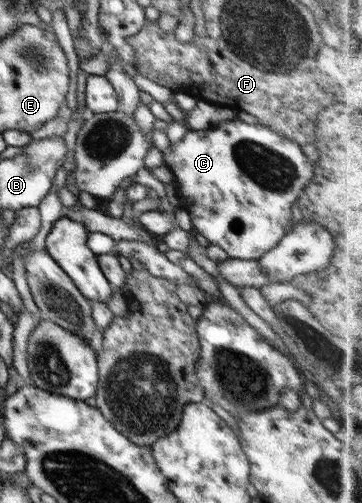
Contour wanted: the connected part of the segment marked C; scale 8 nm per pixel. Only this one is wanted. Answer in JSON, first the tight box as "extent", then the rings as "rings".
{"extent":[166,118,314,260],"rings":[[[239,118],[232,120],[222,120],[222,122],[206,128],[206,130],[189,130],[183,139],[170,147],[166,154],[166,166],[171,170],[175,177],[176,184],[180,187],[181,198],[183,198],[180,208],[186,210],[193,219],[193,227],[196,228],[210,244],[220,246],[230,258],[236,259],[255,259],[259,260],[269,249],[272,249],[284,237],[286,226],[292,220],[292,205],[297,202],[301,191],[313,177],[314,159],[308,154],[308,151],[298,145],[295,141],[285,138],[283,135],[274,133],[269,127],[258,123],[249,124]]]}

